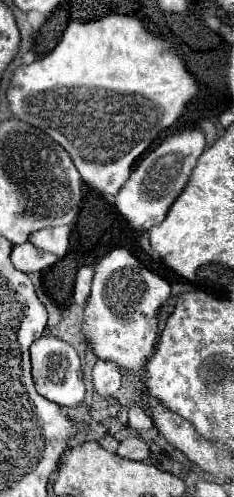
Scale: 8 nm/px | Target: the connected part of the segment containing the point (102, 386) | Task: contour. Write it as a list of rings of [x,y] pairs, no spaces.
[[[97,362],[93,368],[93,388],[101,398],[113,398],[121,388],[121,372],[115,362]]]

